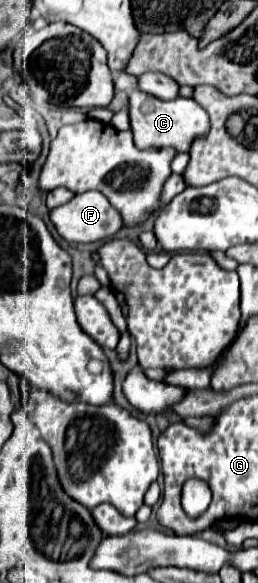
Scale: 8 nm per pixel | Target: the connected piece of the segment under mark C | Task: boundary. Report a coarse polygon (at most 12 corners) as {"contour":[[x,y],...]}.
{"contour":[[133,91],[139,149],[189,151],[211,127],[195,99]]}

